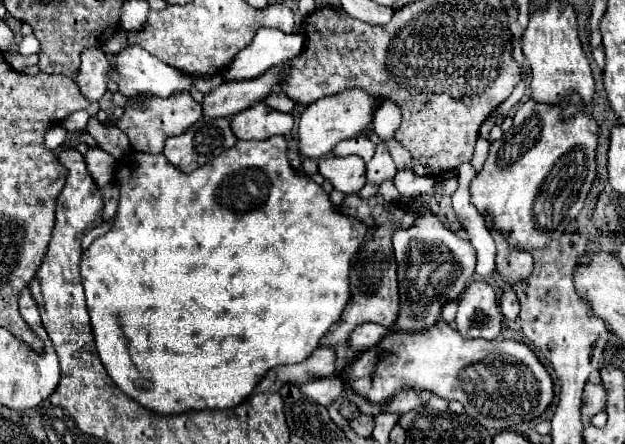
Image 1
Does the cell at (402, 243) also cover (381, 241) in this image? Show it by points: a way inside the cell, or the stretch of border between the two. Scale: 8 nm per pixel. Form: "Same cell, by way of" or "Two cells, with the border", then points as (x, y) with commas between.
Two cells, with the border (396, 323), (400, 313), (400, 293), (397, 275), (398, 265), (393, 251), (392, 238), (395, 231), (410, 229), (415, 224), (419, 212)

